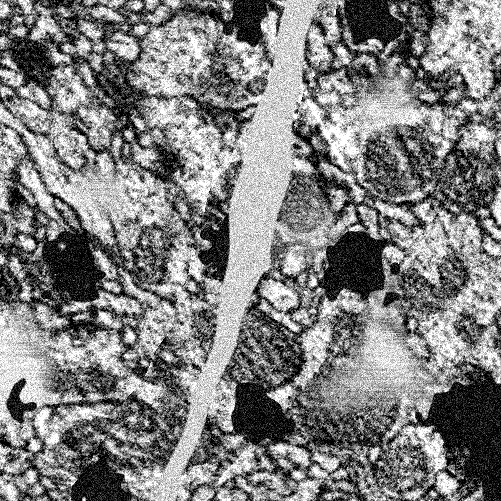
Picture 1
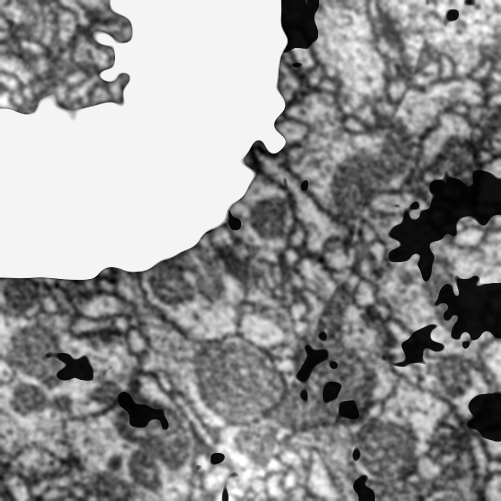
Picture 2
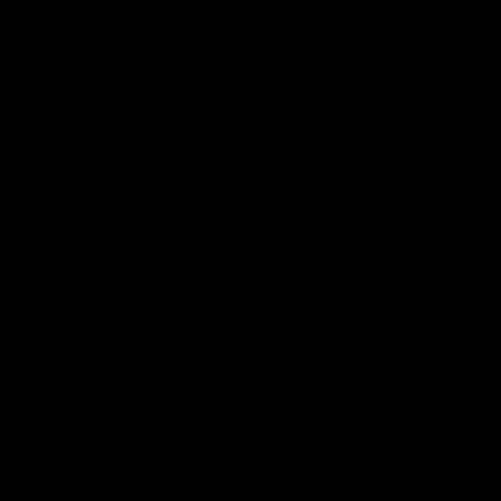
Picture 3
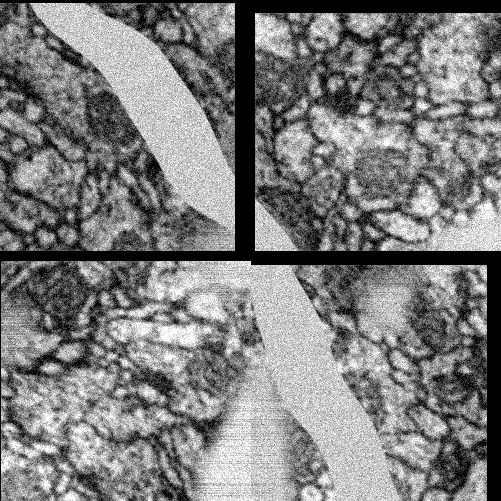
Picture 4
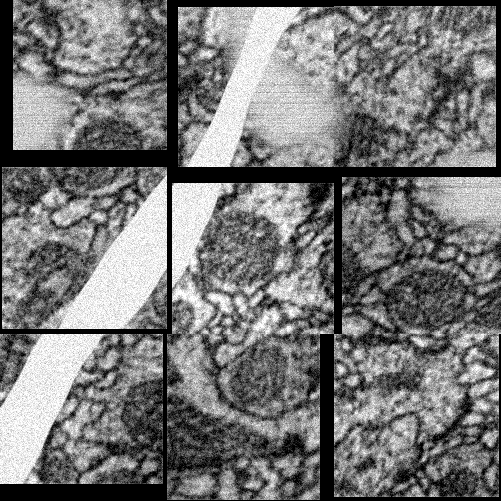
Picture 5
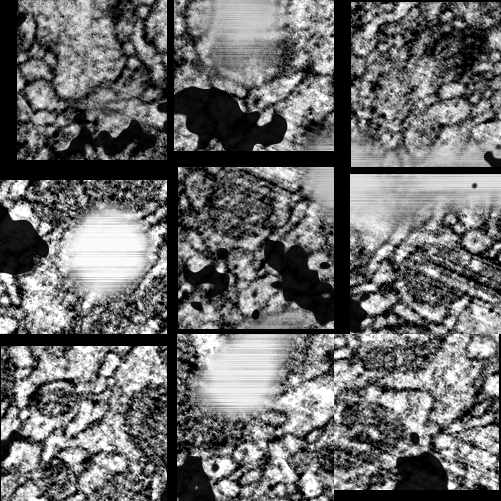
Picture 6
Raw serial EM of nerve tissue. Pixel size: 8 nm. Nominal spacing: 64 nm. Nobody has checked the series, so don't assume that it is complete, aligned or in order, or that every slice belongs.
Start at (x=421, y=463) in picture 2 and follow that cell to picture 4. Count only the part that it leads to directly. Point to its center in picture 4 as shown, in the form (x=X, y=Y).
(x=432, y=500)

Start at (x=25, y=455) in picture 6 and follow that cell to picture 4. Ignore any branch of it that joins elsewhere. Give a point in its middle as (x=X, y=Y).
(x=467, y=434)

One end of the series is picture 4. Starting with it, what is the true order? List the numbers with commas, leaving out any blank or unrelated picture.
4, 5, 6, 1, 2

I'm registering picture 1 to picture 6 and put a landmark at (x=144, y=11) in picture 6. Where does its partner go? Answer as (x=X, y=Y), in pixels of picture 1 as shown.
(x=399, y=11)

